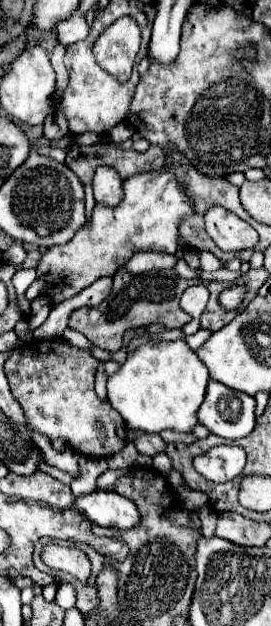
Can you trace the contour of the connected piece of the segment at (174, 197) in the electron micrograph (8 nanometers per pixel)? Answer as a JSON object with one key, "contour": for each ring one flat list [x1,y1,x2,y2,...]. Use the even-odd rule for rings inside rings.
{"contour":[[169,169,137,173,123,181,123,191,125,197,117,207,95,203,89,223,81,227,69,243,43,251,37,273,39,279,45,283,43,295,53,305,75,297,81,289,101,277,113,277,115,271,123,267,137,251,177,251,179,221,191,215,193,207,175,175]]}

